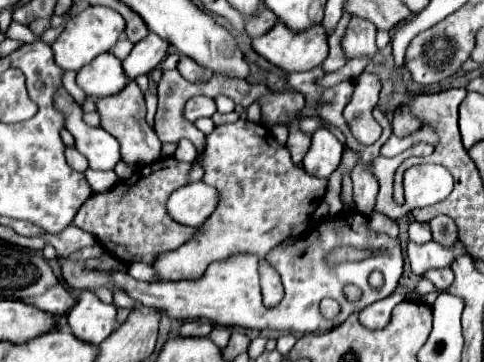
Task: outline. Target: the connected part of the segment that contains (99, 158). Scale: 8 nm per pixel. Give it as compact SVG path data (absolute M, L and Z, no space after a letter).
M59 87L55 93L55 107L65 117L67 131L75 137L75 147L89 159L91 169L113 169L119 157L119 143L101 127L89 127L83 121L83 111L77 101Z

